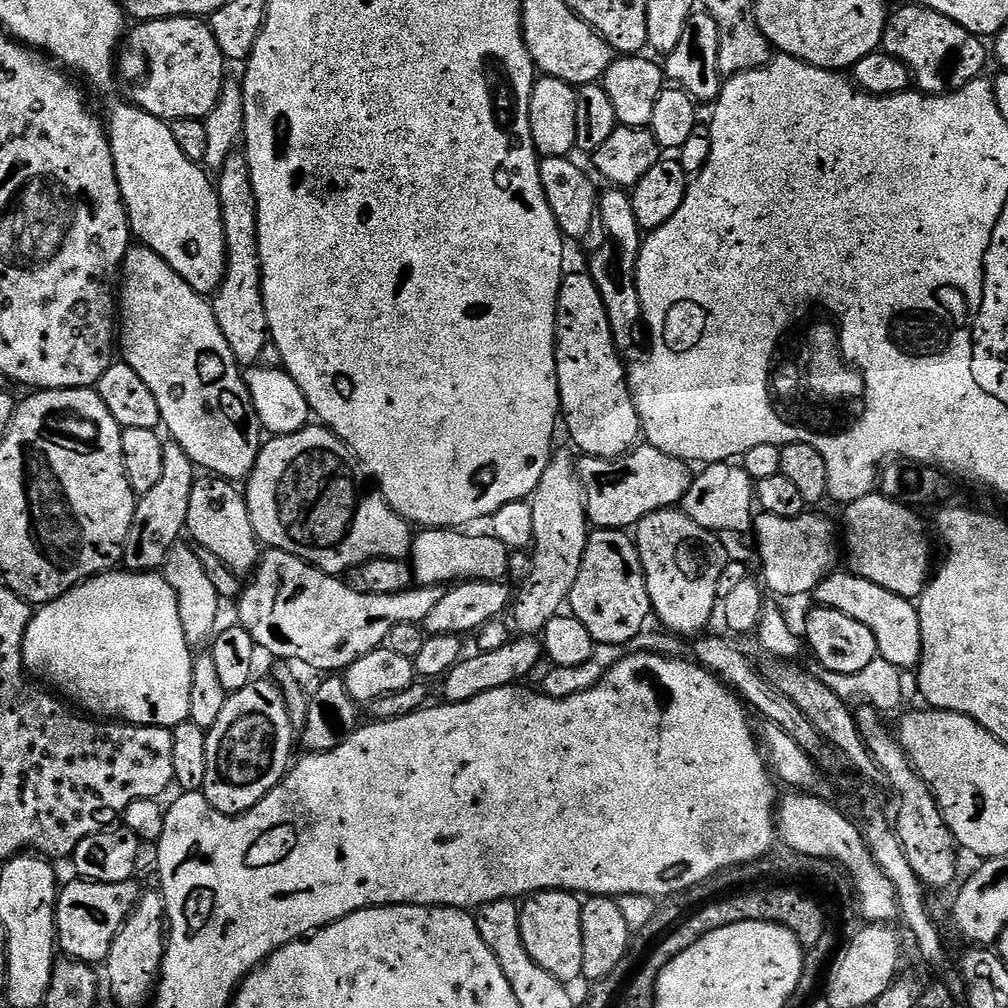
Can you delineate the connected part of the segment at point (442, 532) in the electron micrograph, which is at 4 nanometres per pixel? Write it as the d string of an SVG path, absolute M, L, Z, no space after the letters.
M429 528L413 535L410 551L412 578L417 585L455 585L466 580L504 580L508 572L510 549L491 534L467 536L467 531Z

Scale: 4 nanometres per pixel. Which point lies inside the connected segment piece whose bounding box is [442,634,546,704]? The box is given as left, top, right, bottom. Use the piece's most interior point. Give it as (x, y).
(508, 665)

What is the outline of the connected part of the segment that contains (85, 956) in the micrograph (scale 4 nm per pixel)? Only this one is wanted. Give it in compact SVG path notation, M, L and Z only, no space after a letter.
M72 878L72 881L68 885L61 887L59 889L58 895L56 897L56 942L59 951L63 953L65 957L81 960L84 964L91 964L93 966L100 966L105 963L108 959L108 951L110 946L114 942L114 938L118 934L118 930L126 922L126 918L134 910L134 906L140 900L140 894L142 891L141 885L136 885L137 881L135 879L127 880L126 882L98 882L97 880L86 880L83 878Z

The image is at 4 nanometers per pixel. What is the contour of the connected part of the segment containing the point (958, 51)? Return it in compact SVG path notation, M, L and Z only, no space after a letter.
M912 2L897 12L895 9L884 23L883 51L902 61L912 73L915 83L929 96L943 96L949 86L969 84L977 79L983 73L980 71L988 56L990 60L989 49L987 52L984 44L981 37L958 26L958 22L946 18L946 14L923 8L919 2Z

